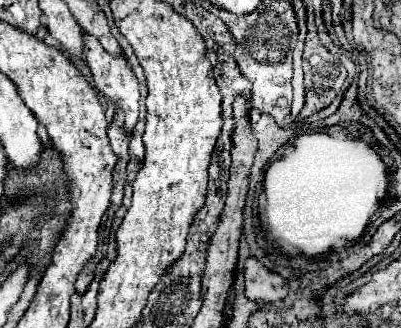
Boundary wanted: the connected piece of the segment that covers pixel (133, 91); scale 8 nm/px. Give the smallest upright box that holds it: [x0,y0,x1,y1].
[83,32,139,134]

